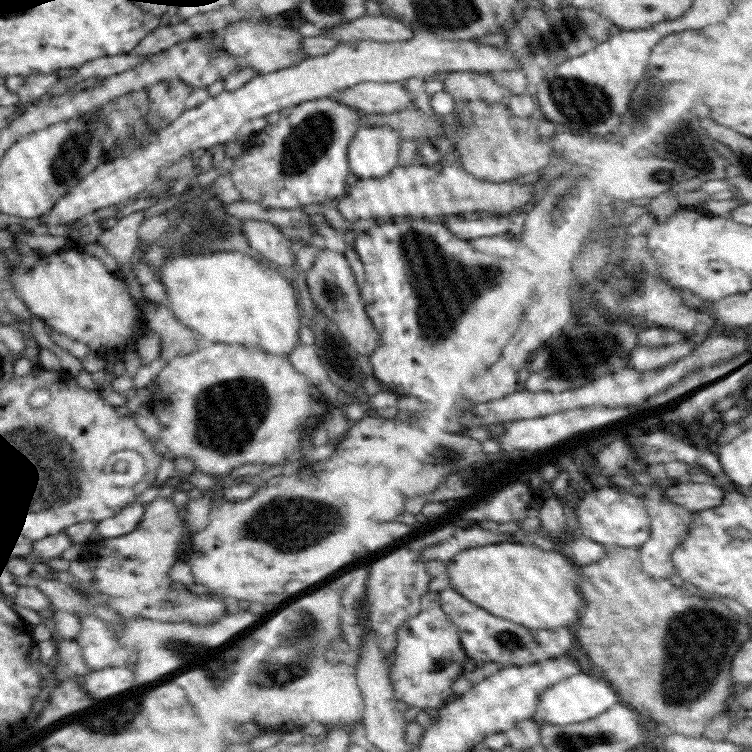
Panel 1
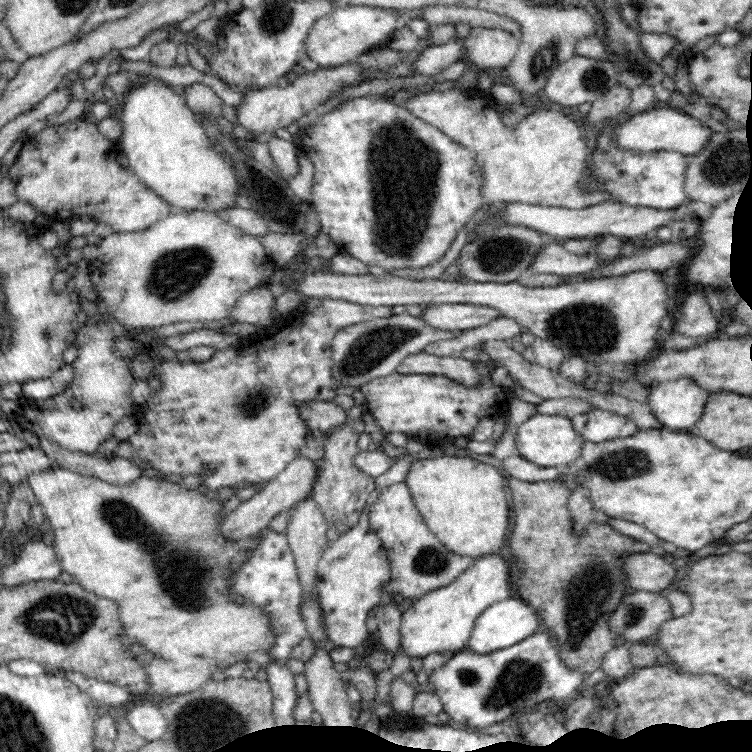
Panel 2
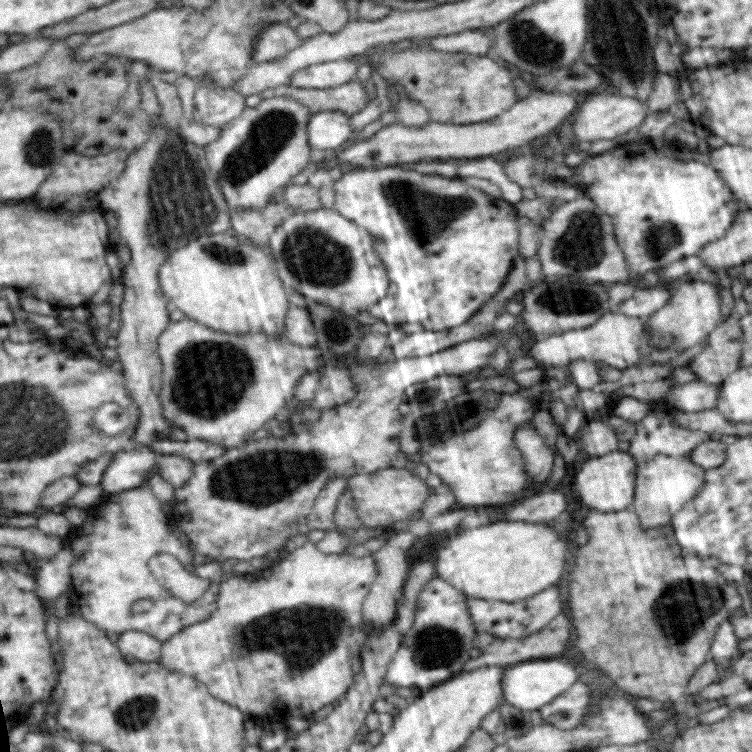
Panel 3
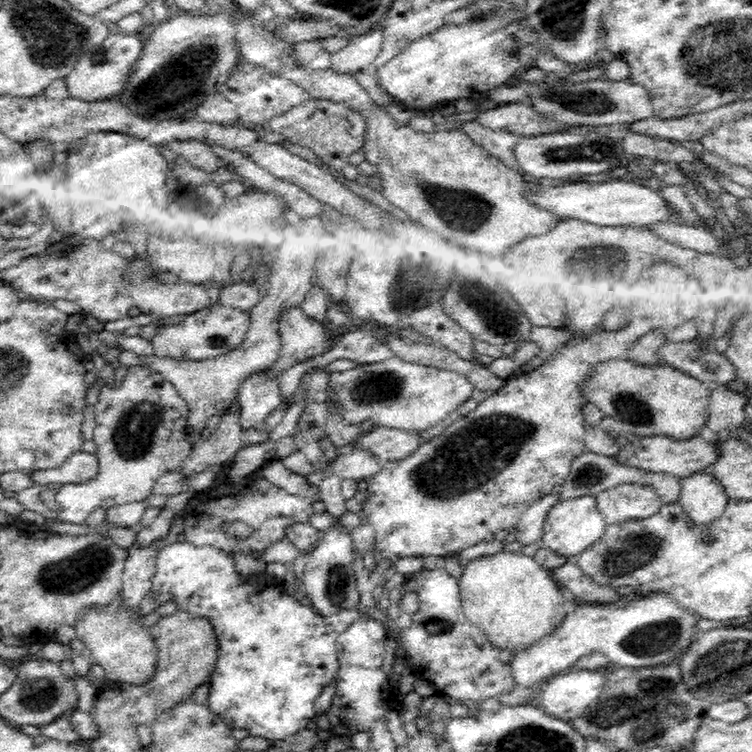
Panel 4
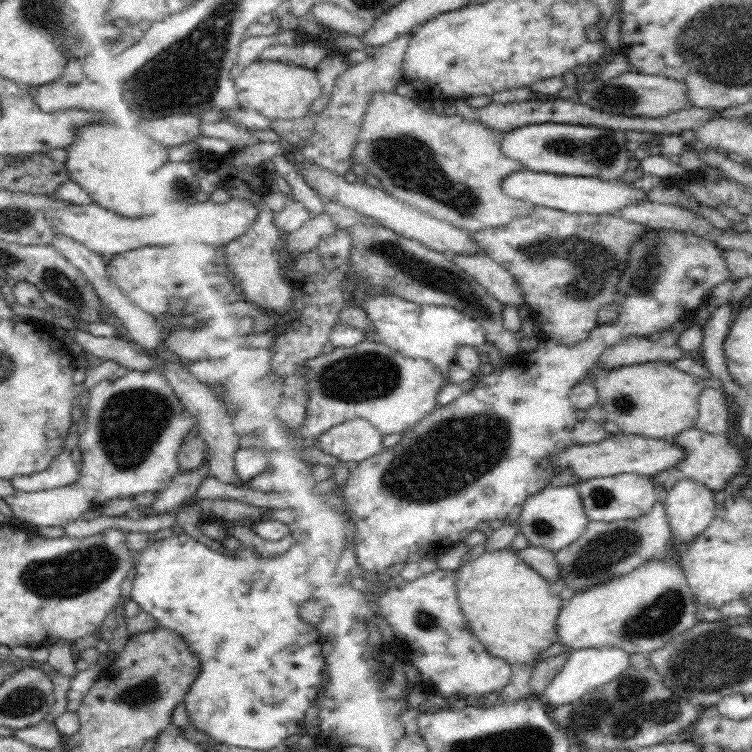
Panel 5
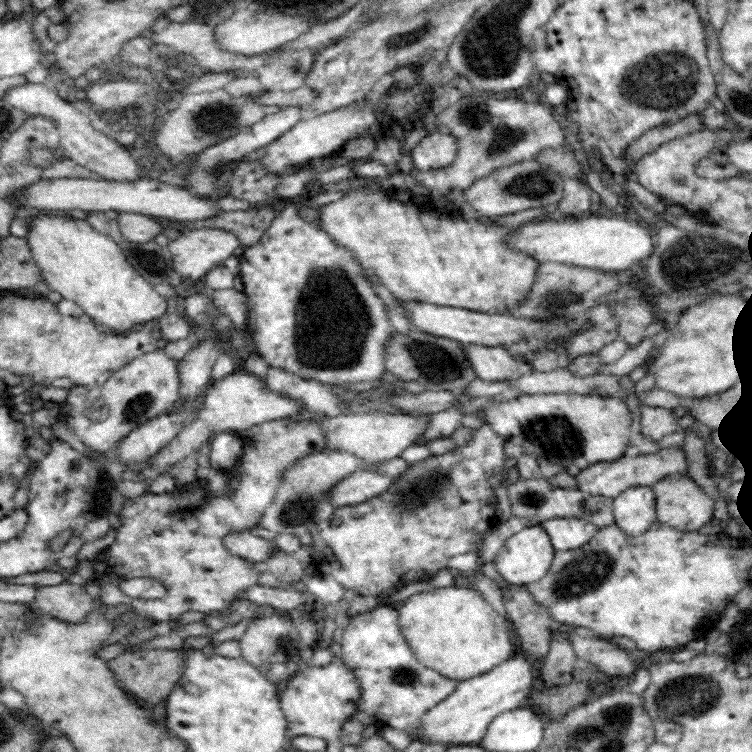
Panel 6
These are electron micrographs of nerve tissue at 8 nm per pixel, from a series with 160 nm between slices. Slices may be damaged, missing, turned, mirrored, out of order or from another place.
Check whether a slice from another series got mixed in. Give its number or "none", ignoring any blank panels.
none

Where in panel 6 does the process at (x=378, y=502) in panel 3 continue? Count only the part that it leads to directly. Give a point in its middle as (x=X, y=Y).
(x=243, y=545)

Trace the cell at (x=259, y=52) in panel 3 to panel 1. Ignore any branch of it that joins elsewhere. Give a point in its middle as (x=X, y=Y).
(x=266, y=49)

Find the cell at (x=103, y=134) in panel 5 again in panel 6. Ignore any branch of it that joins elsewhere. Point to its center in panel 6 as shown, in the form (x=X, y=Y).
(x=77, y=259)

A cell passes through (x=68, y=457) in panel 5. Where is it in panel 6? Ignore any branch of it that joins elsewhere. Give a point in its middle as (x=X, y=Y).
(x=9, y=529)

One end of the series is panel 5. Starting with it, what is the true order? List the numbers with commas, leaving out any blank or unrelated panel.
5, 4, 6, 2, 1, 3

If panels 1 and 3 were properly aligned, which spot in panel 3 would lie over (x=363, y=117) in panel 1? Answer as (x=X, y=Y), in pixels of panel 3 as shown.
(x=333, y=89)

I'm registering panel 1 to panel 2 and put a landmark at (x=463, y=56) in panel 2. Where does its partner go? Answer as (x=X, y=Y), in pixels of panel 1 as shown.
(x=490, y=174)

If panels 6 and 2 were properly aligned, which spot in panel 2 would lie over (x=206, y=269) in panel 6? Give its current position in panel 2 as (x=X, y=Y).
(x=264, y=142)

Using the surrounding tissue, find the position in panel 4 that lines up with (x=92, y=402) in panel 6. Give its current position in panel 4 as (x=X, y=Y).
(x=162, y=339)

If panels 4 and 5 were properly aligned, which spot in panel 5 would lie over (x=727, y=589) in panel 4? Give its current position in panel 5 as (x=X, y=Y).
(x=715, y=581)

